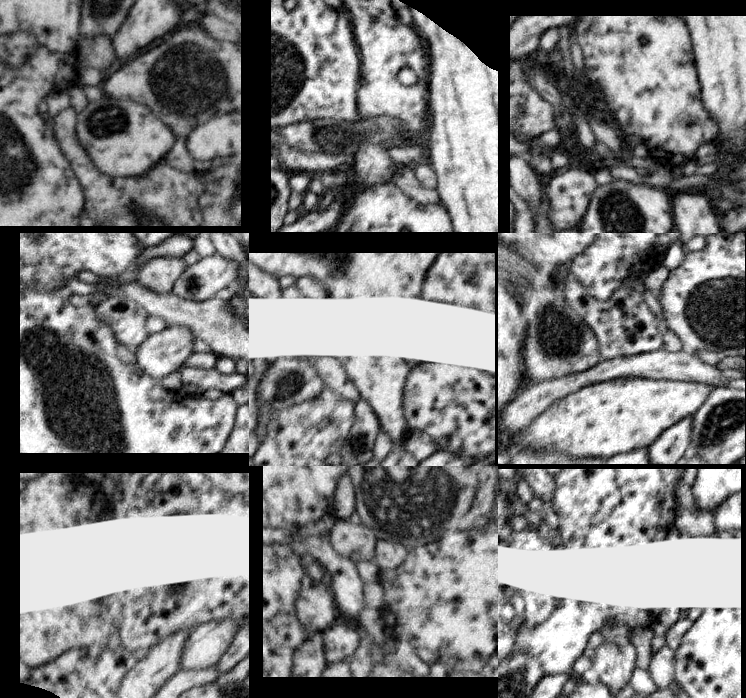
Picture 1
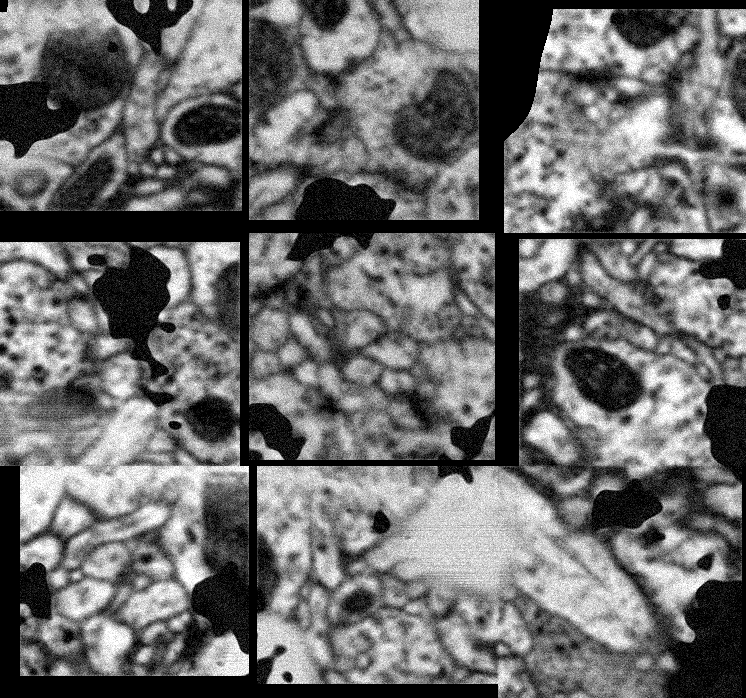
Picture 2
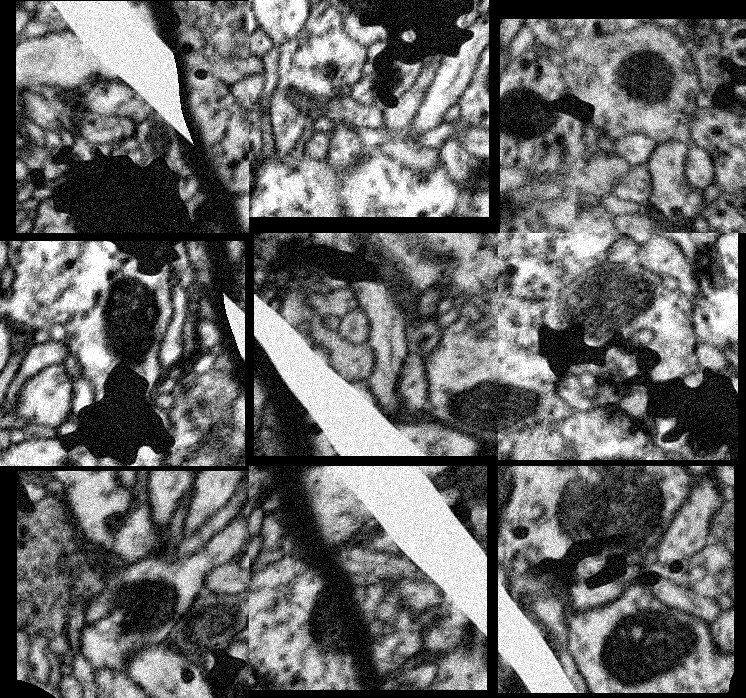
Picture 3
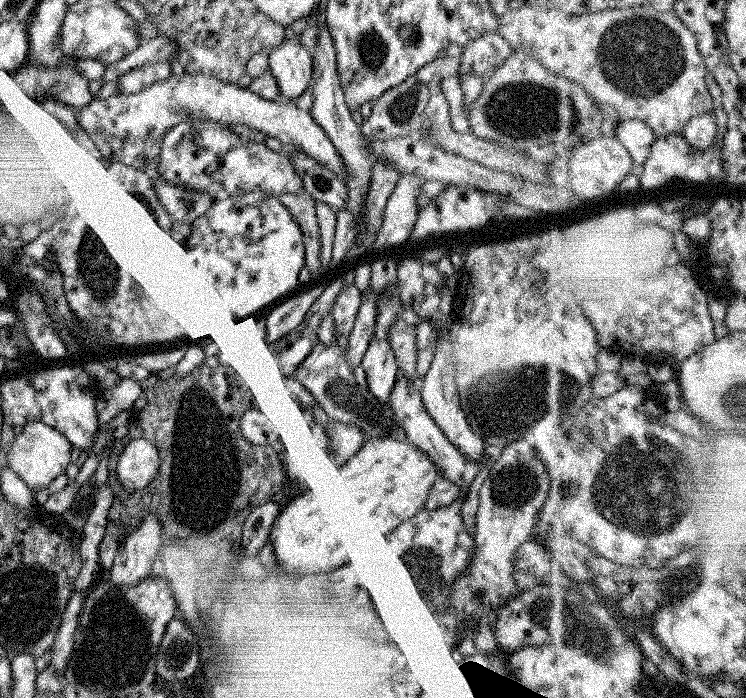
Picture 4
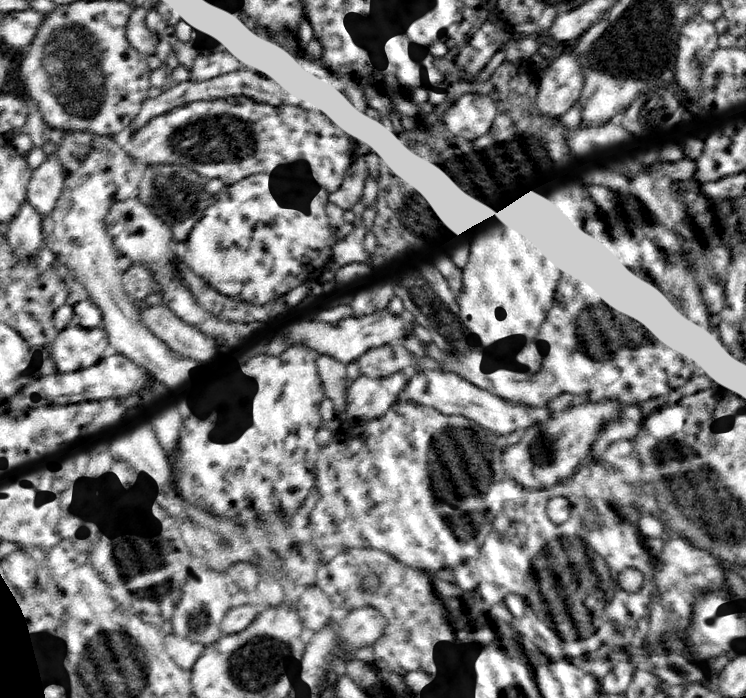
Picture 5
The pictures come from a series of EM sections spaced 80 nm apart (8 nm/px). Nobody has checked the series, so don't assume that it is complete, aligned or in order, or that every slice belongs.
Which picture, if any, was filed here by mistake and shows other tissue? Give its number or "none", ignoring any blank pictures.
none

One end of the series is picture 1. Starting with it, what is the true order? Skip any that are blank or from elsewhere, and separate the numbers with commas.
1, 2, 3, 4, 5

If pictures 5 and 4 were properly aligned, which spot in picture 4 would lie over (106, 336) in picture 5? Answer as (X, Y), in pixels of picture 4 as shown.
(287, 106)

